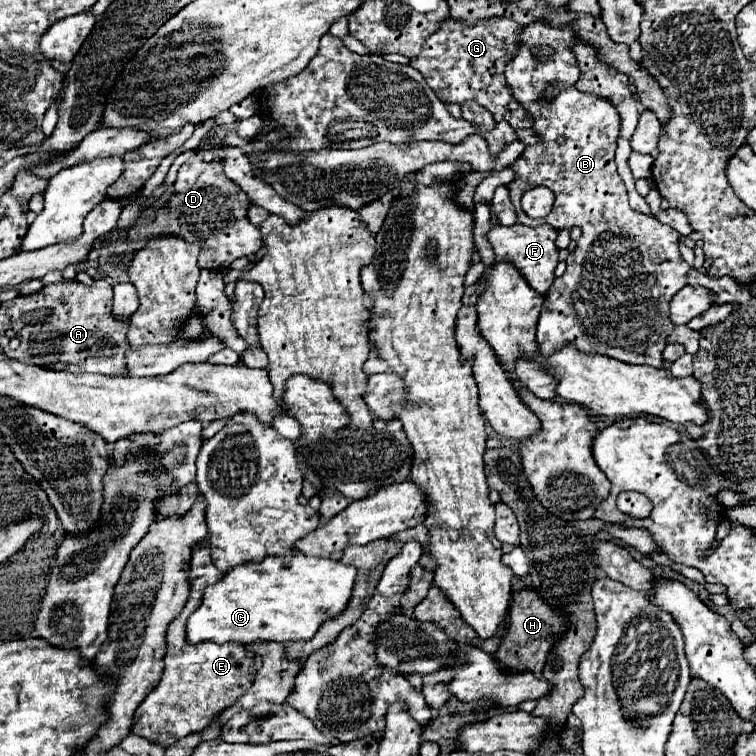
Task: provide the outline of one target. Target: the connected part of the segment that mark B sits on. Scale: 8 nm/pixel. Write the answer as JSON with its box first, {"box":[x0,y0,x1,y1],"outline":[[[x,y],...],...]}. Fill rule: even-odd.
{"box":[505,19,689,367],"outline":[[[537,19],[537,21],[533,21],[533,23],[525,25],[525,27],[521,29],[519,37],[521,37],[521,43],[517,45],[517,55],[515,55],[511,61],[507,61],[507,65],[505,65],[505,79],[507,79],[507,85],[509,85],[509,89],[511,89],[511,95],[523,105],[523,109],[527,111],[527,115],[535,119],[535,121],[533,121],[533,129],[535,129],[535,135],[539,137],[539,141],[533,143],[533,145],[527,145],[527,147],[525,147],[525,153],[521,153],[521,157],[519,157],[517,161],[513,161],[513,167],[507,167],[507,169],[513,169],[513,171],[517,173],[517,177],[509,183],[509,195],[511,195],[511,201],[513,201],[513,205],[515,205],[519,223],[529,225],[529,227],[535,227],[535,219],[531,219],[531,217],[527,217],[527,215],[523,213],[523,209],[521,209],[521,205],[519,205],[519,199],[521,199],[521,195],[523,195],[527,189],[533,189],[533,185],[545,185],[545,187],[549,187],[549,189],[555,193],[555,203],[553,203],[551,213],[549,213],[543,221],[549,223],[549,225],[553,226],[556,230],[579,227],[579,229],[583,231],[581,237],[579,237],[579,241],[577,241],[577,247],[569,253],[565,273],[553,281],[549,293],[545,295],[545,303],[543,303],[543,309],[541,309],[541,315],[539,315],[539,323],[537,323],[539,355],[551,355],[551,353],[555,353],[557,349],[561,349],[563,343],[571,341],[573,345],[577,345],[577,349],[581,349],[581,351],[585,351],[585,353],[593,353],[593,351],[595,351],[595,353],[601,353],[601,355],[607,355],[607,357],[613,357],[613,359],[617,359],[617,361],[631,363],[631,365],[663,367],[663,363],[665,363],[665,359],[663,359],[663,349],[665,349],[665,345],[667,345],[669,333],[671,333],[673,327],[675,327],[673,321],[671,321],[671,317],[669,317],[669,301],[671,301],[671,297],[673,297],[681,287],[687,285],[687,271],[689,271],[689,265],[683,261],[683,257],[681,257],[681,253],[679,253],[679,245],[677,245],[677,235],[679,235],[679,233],[677,233],[675,229],[671,229],[669,225],[659,223],[655,217],[643,215],[643,213],[633,211],[633,209],[629,207],[627,189],[625,189],[625,183],[623,183],[623,179],[619,177],[617,165],[615,165],[615,145],[617,145],[617,137],[619,137],[619,125],[621,125],[619,121],[621,121],[621,117],[619,117],[617,109],[613,109],[613,103],[611,103],[609,99],[603,99],[603,97],[597,97],[597,95],[589,95],[589,93],[581,93],[581,91],[577,91],[577,89],[573,87],[575,81],[579,79],[579,65],[577,65],[577,61],[575,61],[573,43],[581,39],[581,37],[577,35],[577,31],[573,29],[573,25],[555,27],[555,25],[549,25],[549,21],[545,21],[545,19]],[[535,45],[549,45],[549,47],[553,47],[553,49],[555,49],[555,57],[549,59],[549,61],[545,61],[545,63],[533,61],[531,47],[535,47]],[[549,83],[561,87],[561,89],[559,89],[559,95],[555,97],[553,103],[541,105],[537,99],[539,99],[541,91],[545,89],[545,85],[549,85]],[[559,135],[565,135],[565,137],[567,137],[567,141],[565,141],[563,145],[557,145],[557,137],[559,137]]]}

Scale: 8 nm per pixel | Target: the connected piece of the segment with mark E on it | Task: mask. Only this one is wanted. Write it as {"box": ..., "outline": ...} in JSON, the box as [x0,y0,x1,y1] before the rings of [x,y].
{"box":[131,543,255,747],"outline":[[[203,543],[195,547],[193,559],[191,559],[191,595],[187,599],[187,605],[183,611],[169,623],[167,629],[167,653],[165,653],[165,669],[157,683],[157,687],[141,701],[133,715],[131,733],[149,739],[155,745],[171,747],[177,739],[187,737],[191,733],[199,733],[205,729],[223,709],[231,707],[253,683],[255,669],[245,669],[247,663],[247,649],[243,645],[217,645],[212,641],[205,641],[195,645],[189,645],[185,641],[185,621],[197,609],[203,597],[203,589],[217,579],[221,579],[221,571],[211,563],[209,557],[209,545]]]}

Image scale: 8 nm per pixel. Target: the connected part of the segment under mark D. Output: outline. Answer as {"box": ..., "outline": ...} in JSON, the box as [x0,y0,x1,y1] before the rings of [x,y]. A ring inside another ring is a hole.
{"box":[129,163,261,269],"outline":[[[185,163],[179,169],[175,185],[169,189],[165,207],[147,219],[139,219],[129,231],[129,249],[139,249],[149,235],[179,235],[187,241],[201,241],[201,267],[223,269],[229,267],[237,257],[255,255],[261,249],[259,227],[247,221],[249,199],[229,177],[225,177],[221,163]],[[223,211],[223,217],[219,215]],[[225,231],[225,233],[221,233]]]}

